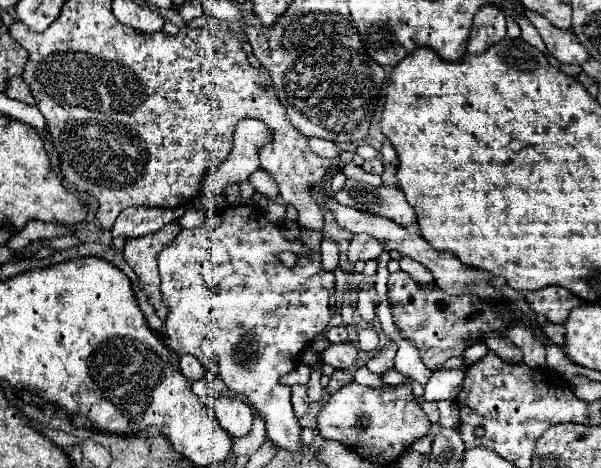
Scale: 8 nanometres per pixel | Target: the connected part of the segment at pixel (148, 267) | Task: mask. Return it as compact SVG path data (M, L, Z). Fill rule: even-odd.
M175 222L167 224L155 234L147 234L141 238L129 238L125 242L125 250L123 250L127 264L139 276L143 290L145 290L149 302L153 304L153 308L161 320L167 318L169 308L161 300L161 290L159 290L161 280L159 280L159 272L157 272L157 254L175 238L175 232L179 232L179 230L181 228Z

